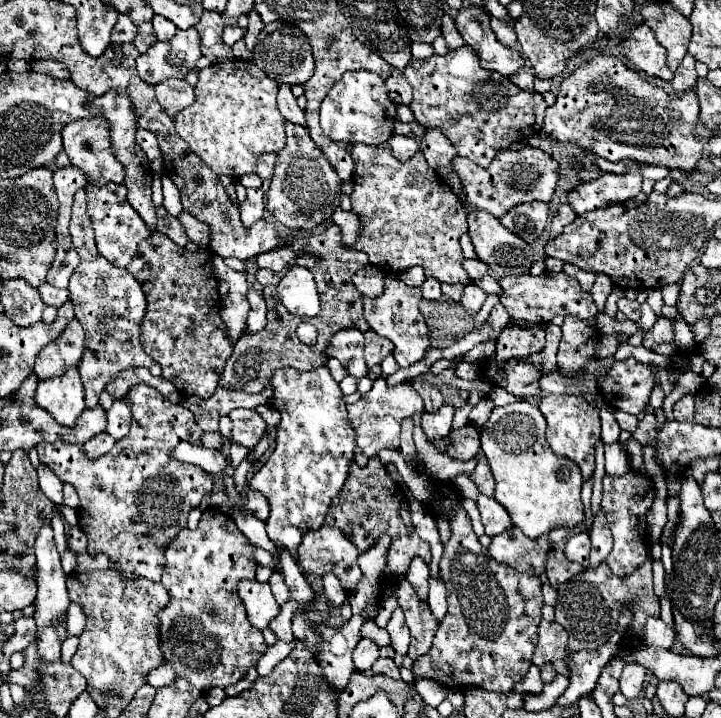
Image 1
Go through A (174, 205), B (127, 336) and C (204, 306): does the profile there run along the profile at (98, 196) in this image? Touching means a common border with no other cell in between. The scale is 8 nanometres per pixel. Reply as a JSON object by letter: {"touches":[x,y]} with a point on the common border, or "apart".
{"A":"apart","B":{"touches":[93,235]},"C":{"touches":[137,249]}}

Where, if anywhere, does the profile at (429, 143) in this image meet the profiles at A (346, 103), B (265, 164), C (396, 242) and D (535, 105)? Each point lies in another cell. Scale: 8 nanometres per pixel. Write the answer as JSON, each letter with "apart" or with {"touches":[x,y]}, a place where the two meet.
{"A":"apart","B":"apart","C":{"touches":[428,162]},"D":{"touches":[446,137]}}

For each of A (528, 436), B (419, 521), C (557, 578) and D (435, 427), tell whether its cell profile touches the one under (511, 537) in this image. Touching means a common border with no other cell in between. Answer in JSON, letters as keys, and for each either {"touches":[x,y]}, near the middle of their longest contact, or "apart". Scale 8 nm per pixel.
{"A":{"touches":[527,535]},"B":"apart","C":{"touches":[545,560]},"D":"apart"}

